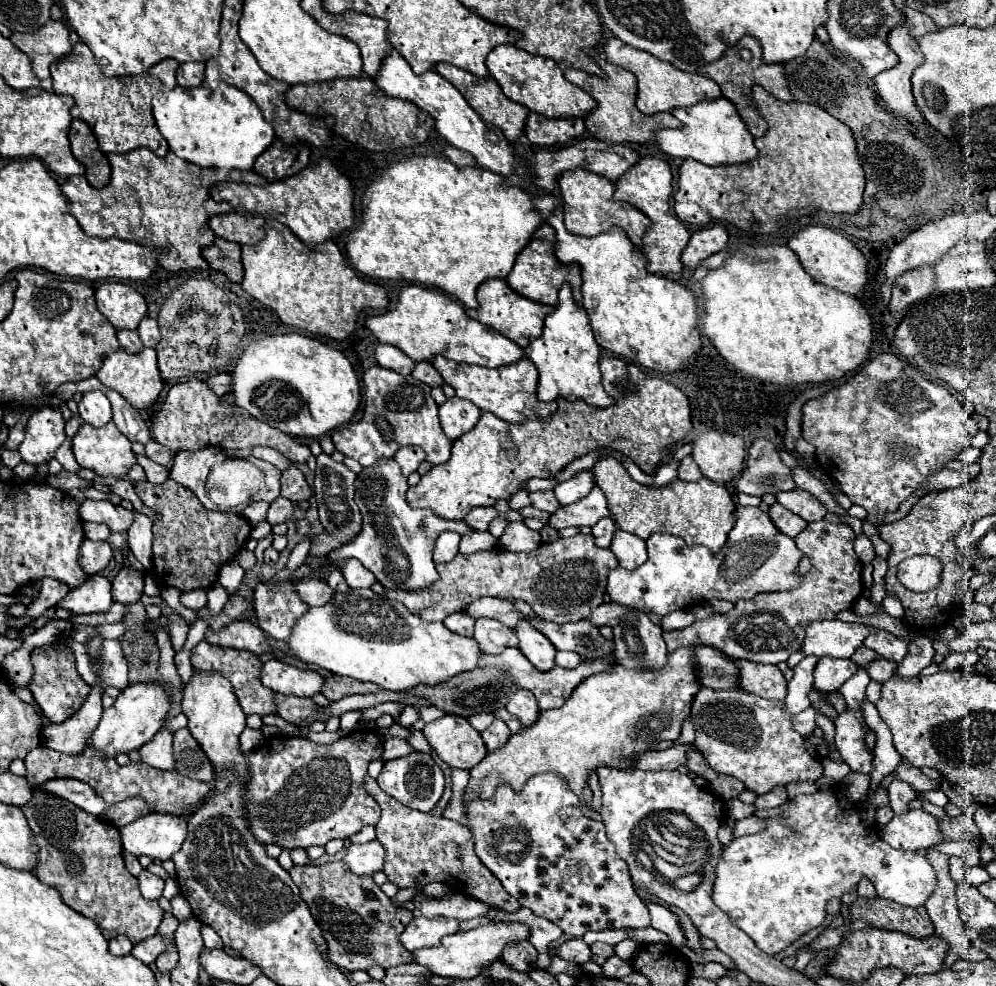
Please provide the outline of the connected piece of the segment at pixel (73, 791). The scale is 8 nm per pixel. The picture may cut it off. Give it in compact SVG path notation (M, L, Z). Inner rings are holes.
M52 779L42 783L38 789L62 797L92 815L104 815L108 809L108 805L100 797L96 797L96 793L86 783L80 783L76 779Z

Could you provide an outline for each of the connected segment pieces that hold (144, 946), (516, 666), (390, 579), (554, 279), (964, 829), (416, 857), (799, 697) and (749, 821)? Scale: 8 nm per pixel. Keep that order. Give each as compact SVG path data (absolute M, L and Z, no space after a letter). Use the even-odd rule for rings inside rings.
M154 935L154 937L150 937L150 939L144 939L144 943L136 943L134 949L132 949L132 955L134 955L136 959L140 959L142 963L152 965L152 963L156 961L156 957L158 957L164 949L166 949L166 945L164 945L162 937Z
M504 649L504 653L500 655L482 655L480 659L480 667L486 667L486 665L500 665L504 669L510 671L510 677L522 687L522 689L528 689L534 693L534 697L538 699L538 705L540 705L540 711L544 709L558 709L564 705L564 701L572 695L572 691L588 677L596 675L596 673L602 673L602 671L612 671L612 665L604 659L592 659L592 661L584 661L580 663L576 669L564 669L564 667L554 667L552 671L548 673L540 673L536 671L536 667L532 667L532 663L522 655L520 649Z
M394 457L392 459L380 459L376 465L364 467L356 477L356 493L358 493L356 495L356 505L360 507L362 521L364 521L362 531L348 545L342 545L340 549L334 549L332 559L348 559L348 557L358 559L366 569L370 569L376 575L376 581L382 587L402 589L402 591L418 591L418 589L422 591L422 589L428 589L438 579L438 571L436 571L434 561L432 561L432 549L434 549L434 541L438 539L438 535L442 531L456 531L463 536L473 529L466 523L440 519L436 515L432 515L432 511L428 511L428 509L412 509L406 501L406 491L408 491L408 481L402 475L400 465L394 461ZM422 523L426 525L426 529L420 529Z
M544 223L532 237L532 241L522 249L522 253L516 257L516 263L508 275L508 285L532 299L532 301L540 301L544 305L556 305L558 303L558 291L564 283L570 283L572 291L574 291L574 299L576 303L582 307L582 293L580 293L580 285L582 285L582 279L580 279L580 267L578 265L564 265L556 259L554 255L554 247L556 247L556 231Z
M964 815L950 817L950 821L940 821L940 829L946 837L946 841L958 841L964 839L964 833L972 833L974 837L980 839L980 831L974 821L966 821Z
M370 775L364 777L364 789L376 799L382 809L382 819L376 825L376 839L386 849L384 873L388 875L388 881L396 883L400 889L438 881L456 893L474 897L506 913L520 909L520 903L512 895L508 895L500 881L484 867L484 863L480 863L478 855L474 853L472 833L464 825L446 817L434 817L430 813L420 813L404 807L402 803L386 795Z
M804 657L804 661L794 667L794 675L798 675L798 679L794 677L788 683L788 697L786 697L786 705L784 705L784 709L790 715L796 715L810 705L808 691L812 689L812 679L814 679L812 673L814 673L816 663L818 663L816 657Z
M746 817L746 819L740 819L736 821L734 825L734 837L742 837L742 835L752 835L752 833L758 833L764 829L764 819L758 819L758 817Z

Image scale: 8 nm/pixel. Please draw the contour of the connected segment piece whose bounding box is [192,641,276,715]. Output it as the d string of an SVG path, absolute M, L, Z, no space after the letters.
M200 641L194 651L192 651L192 665L196 667L198 673L208 673L214 671L222 677L226 677L232 683L234 695L242 707L242 711L246 715L258 713L258 715L274 715L276 713L276 703L274 703L274 691L264 687L260 683L260 669L262 669L262 661L258 655L248 653L248 651L240 651L240 649L224 649L218 645L210 645L206 641Z

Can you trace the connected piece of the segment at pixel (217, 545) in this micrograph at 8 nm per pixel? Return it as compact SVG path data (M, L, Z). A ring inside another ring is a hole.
M168 479L162 485L152 485L148 481L136 483L136 495L158 513L152 525L154 533L154 553L152 553L152 573L158 587L176 587L182 593L192 589L208 589L216 583L222 565L232 561L250 535L250 523L236 513L216 513L206 511L202 503L186 487L176 485Z

